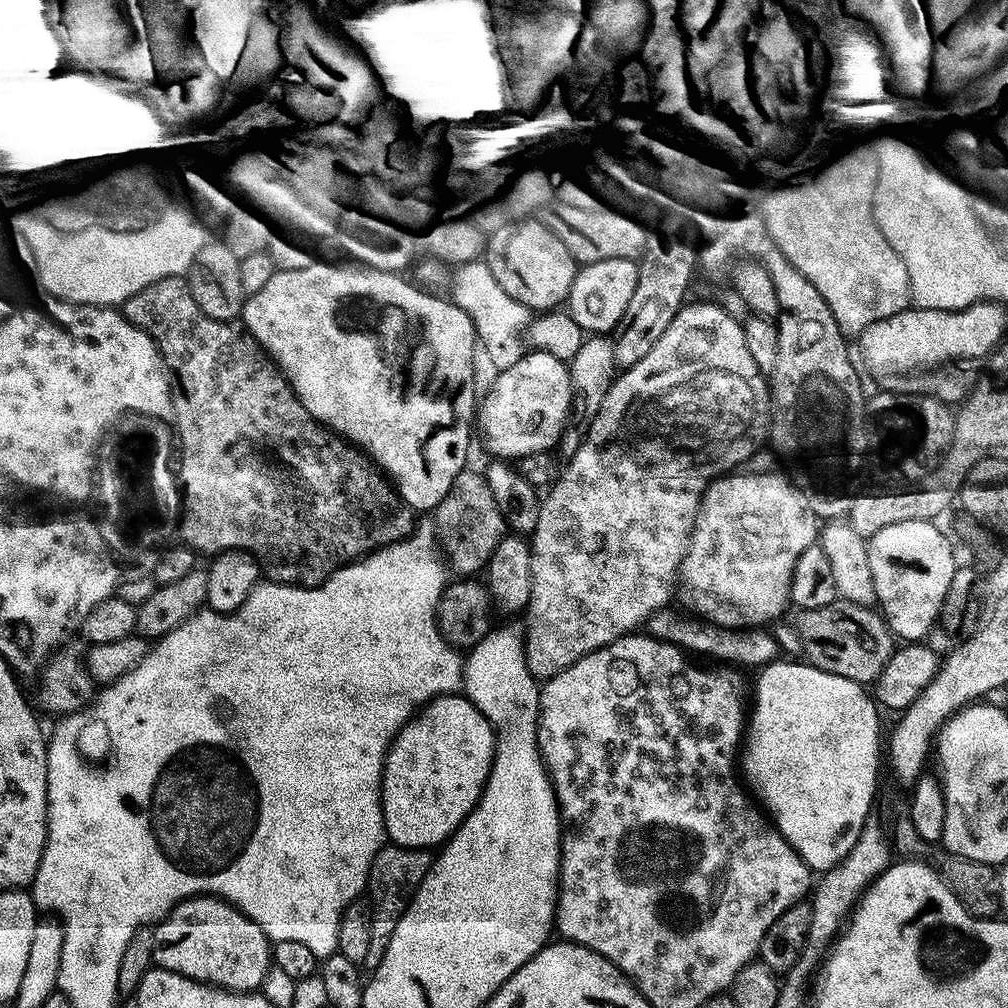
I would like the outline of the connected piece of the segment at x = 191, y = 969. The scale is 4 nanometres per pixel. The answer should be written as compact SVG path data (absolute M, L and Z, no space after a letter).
M191 896L181 904L175 904L168 915L152 928L154 934L153 965L177 972L199 984L211 984L213 988L225 988L228 992L256 992L261 987L269 968L272 967L272 944L268 936L246 914L221 900L219 896Z

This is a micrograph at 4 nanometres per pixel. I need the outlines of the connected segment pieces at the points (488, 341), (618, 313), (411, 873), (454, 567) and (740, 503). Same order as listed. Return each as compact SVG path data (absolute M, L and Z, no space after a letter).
M486 262L462 264L455 272L456 277L453 275L450 280L452 303L466 310L466 314L474 322L477 341L486 346L487 353L496 367L503 370L514 366L514 362L518 362L526 351L524 335L534 319L533 309L510 298L510 294L506 294L506 290L498 286L494 274L490 274L490 266Z
M606 258L602 262L583 265L576 273L574 286L570 286L566 301L568 315L585 333L611 333L620 323L622 314L626 314L626 306L630 306L630 298L638 286L639 273L639 263L626 258Z
M385 846L376 851L376 857L372 859L372 865L368 868L366 885L366 892L372 906L372 937L370 951L367 952L363 963L365 969L375 970L382 962L386 954L388 938L394 934L394 926L398 926L422 878L426 878L426 874L432 869L433 859L433 853L426 848Z
M480 470L460 472L458 478L454 478L448 496L434 509L434 516L434 528L446 557L447 567L464 578L476 574L479 568L480 571L487 569L488 559L506 535L506 521L487 484L485 473Z
M760 454L751 461L750 466L743 470L733 470L723 476L719 476L717 480L713 480L712 484L704 491L704 501L700 504L700 513L696 516L696 525L692 531L692 541L688 547L686 558L680 567L678 577L678 588L688 599L688 604L693 608L697 617L703 618L709 624L717 624L720 627L735 629L759 629L761 626L768 626L771 620L776 620L783 614L792 604L792 575L794 568L798 566L798 560L802 558L802 554L806 549L813 547L818 540L818 519L810 508L806 495L799 489L797 484L789 477L783 476L778 469L772 468L772 460L765 454Z

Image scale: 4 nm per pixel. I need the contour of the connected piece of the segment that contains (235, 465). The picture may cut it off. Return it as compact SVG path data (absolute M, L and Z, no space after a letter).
M167 276L162 278L156 284L151 284L146 286L138 294L134 294L130 299L124 301L122 305L122 311L124 317L128 319L134 326L138 326L144 332L149 332L153 340L156 341L158 350L162 354L164 359L164 367L168 369L169 373L174 377L174 391L172 394L173 398L173 410L174 415L174 432L178 437L178 448L180 444L180 470L178 468L178 483L179 487L182 489L182 511L179 518L178 536L184 540L183 543L187 547L191 548L193 552L197 554L203 554L205 552L208 558L215 558L220 555L221 552L235 552L237 550L241 552L251 552L253 556L258 558L258 563L262 569L263 575L267 577L269 581L273 584L295 584L302 588L319 588L320 585L326 583L328 579L332 577L340 568L347 564L355 564L361 558L368 555L370 552L376 551L377 548L387 548L390 544L396 544L400 540L405 540L407 536L411 536L414 529L417 527L418 520L414 515L414 510L412 507L406 503L398 493L396 493L395 487L391 480L376 467L371 456L367 452L359 449L354 444L349 444L347 440L342 436L336 435L331 428L325 428L321 426L317 421L313 420L312 415L309 414L307 410L302 406L300 399L296 397L296 392L292 389L292 385L289 384L287 378L284 377L283 372L280 371L276 366L276 361L272 359L271 356L265 352L263 346L256 341L248 329L244 327L243 323L233 322L231 320L215 320L210 318L206 313L200 309L198 302L194 302L194 294L190 290L187 279L184 276Z

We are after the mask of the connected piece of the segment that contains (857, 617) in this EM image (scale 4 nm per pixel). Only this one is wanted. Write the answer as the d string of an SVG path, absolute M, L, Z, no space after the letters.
M836 599L830 606L805 608L796 620L796 632L804 643L807 663L812 667L850 678L861 686L871 685L882 674L894 651L894 633L875 607L858 606L849 600Z

